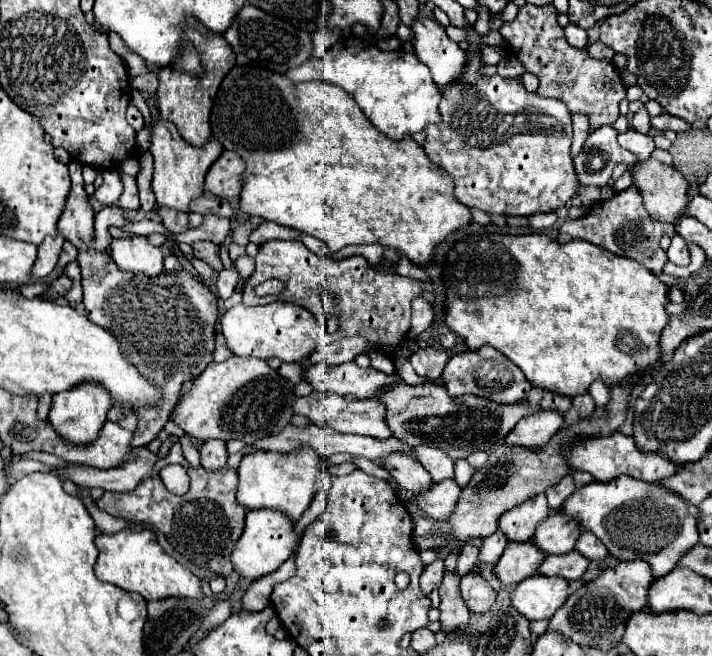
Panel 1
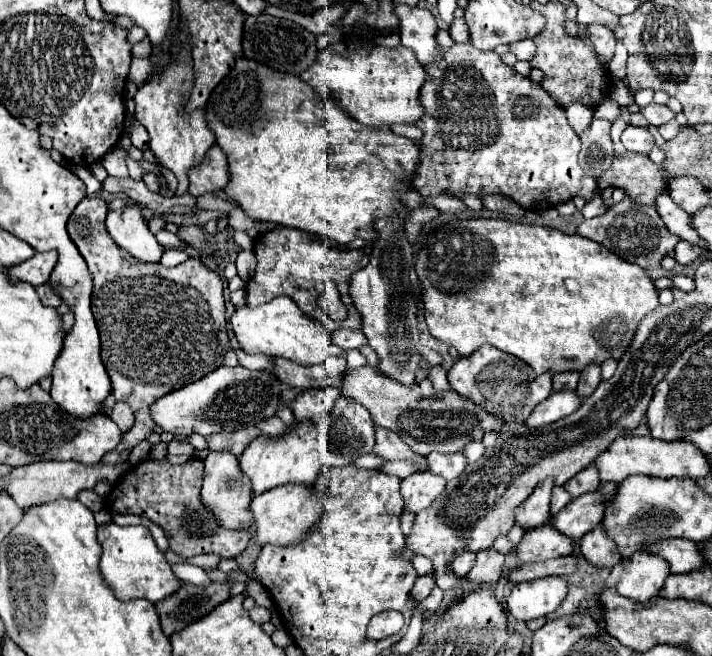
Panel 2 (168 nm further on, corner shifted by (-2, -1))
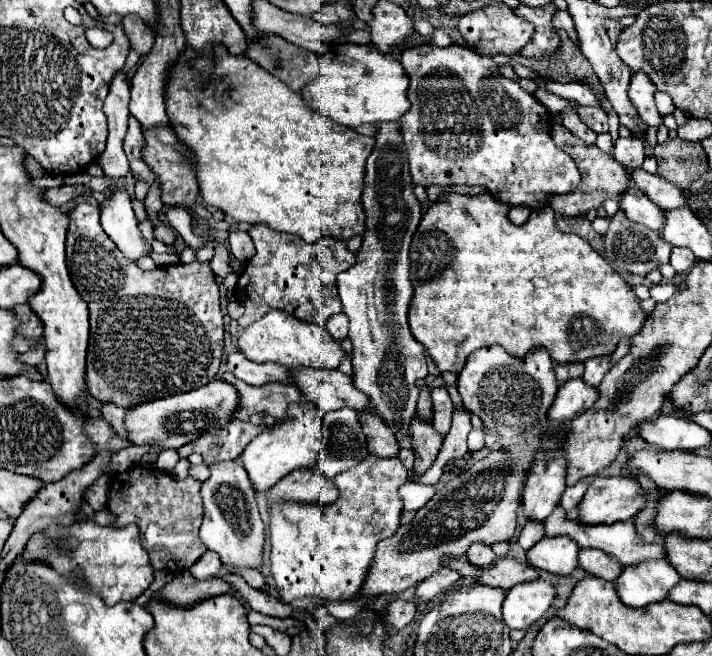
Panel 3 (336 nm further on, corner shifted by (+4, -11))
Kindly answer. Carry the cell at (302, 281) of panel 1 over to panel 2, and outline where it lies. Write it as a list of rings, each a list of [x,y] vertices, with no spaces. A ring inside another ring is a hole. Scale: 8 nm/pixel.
[[[279,227],[279,229],[273,229],[273,231],[257,237],[255,255],[257,255],[257,271],[251,277],[251,281],[247,283],[247,305],[249,307],[267,303],[279,295],[287,295],[299,305],[299,309],[305,315],[321,321],[331,333],[335,333],[341,327],[359,329],[359,331],[363,329],[363,319],[359,317],[359,311],[355,309],[355,305],[349,297],[351,273],[363,269],[363,265],[367,265],[367,261],[369,261],[369,255],[363,249],[353,249],[353,251],[345,251],[345,253],[333,251],[333,249],[321,245],[319,241],[311,239],[305,231],[291,229],[291,227]],[[325,279],[333,279],[337,283],[341,299],[343,299],[343,303],[347,303],[349,317],[343,323],[335,323],[335,321],[331,321],[329,315],[323,315],[323,311],[317,303],[319,297],[307,297],[307,291],[313,291],[315,285],[323,283]]]

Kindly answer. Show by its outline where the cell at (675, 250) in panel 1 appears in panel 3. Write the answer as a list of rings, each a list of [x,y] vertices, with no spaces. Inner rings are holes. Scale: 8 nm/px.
[[[673,247],[673,251],[671,251],[671,267],[673,267],[677,273],[683,273],[683,271],[691,269],[693,263],[695,263],[693,251],[683,249],[683,247]]]

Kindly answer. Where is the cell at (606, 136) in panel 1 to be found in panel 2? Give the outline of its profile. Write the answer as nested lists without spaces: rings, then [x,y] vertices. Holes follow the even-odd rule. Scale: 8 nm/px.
[[[595,117],[591,121],[589,129],[585,133],[581,133],[579,165],[593,179],[599,179],[609,169],[609,165],[615,157],[609,127],[611,127],[611,121]]]

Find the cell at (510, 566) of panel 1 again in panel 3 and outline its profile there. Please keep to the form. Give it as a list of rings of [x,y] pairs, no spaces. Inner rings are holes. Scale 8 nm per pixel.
[[[543,537],[535,547],[527,551],[529,565],[555,573],[555,575],[571,575],[577,567],[579,545],[569,537]]]

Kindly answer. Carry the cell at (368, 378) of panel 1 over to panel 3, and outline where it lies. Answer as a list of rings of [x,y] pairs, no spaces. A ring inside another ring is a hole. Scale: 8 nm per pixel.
[[[241,351],[231,353],[227,357],[227,369],[241,381],[249,385],[263,385],[271,381],[279,383],[291,383],[289,369],[277,365],[277,363],[253,363],[249,361]]]

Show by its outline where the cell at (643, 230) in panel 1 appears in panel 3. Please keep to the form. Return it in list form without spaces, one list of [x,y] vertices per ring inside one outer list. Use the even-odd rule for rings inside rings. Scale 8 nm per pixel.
[[[617,211],[611,217],[611,225],[609,231],[603,235],[603,245],[605,245],[605,255],[609,259],[609,263],[617,269],[617,271],[629,271],[633,275],[641,275],[645,277],[649,271],[659,269],[661,265],[669,263],[669,245],[659,237],[657,231],[649,231],[647,227],[641,227],[639,223],[633,223],[625,217],[625,213]]]

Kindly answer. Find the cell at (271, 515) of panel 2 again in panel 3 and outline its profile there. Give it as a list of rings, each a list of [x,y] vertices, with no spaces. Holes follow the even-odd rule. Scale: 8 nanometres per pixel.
[[[315,467],[309,471],[293,471],[281,483],[267,491],[269,503],[299,501],[299,503],[333,503],[339,499],[339,489],[331,479],[325,479]]]

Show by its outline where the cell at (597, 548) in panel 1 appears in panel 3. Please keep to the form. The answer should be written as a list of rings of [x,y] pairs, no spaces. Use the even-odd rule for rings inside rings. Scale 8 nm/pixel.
[[[581,549],[579,551],[579,567],[585,569],[593,577],[615,581],[617,575],[621,575],[623,567],[613,559],[613,555],[605,555],[605,551],[597,549]]]

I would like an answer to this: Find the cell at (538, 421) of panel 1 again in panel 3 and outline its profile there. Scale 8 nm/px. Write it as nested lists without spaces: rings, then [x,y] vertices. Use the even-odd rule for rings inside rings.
[[[581,377],[569,379],[567,383],[563,383],[559,387],[547,419],[549,421],[571,421],[579,413],[593,407],[595,401],[597,401],[597,389],[595,387],[587,385]]]

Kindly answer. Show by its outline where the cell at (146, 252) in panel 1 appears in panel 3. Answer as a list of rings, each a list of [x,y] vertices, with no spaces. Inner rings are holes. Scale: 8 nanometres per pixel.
[[[123,187],[115,191],[103,191],[103,193],[107,201],[99,205],[101,227],[131,261],[137,261],[149,251],[145,249],[143,237],[137,229],[137,219],[131,207],[131,197]]]

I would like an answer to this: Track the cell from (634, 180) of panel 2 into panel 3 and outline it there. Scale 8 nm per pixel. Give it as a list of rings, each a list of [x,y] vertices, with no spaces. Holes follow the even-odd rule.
[[[553,123],[551,125],[551,137],[553,141],[557,143],[557,147],[561,147],[579,167],[581,171],[581,183],[579,187],[575,187],[573,191],[565,193],[565,195],[553,195],[553,199],[549,201],[551,209],[557,213],[557,215],[563,215],[563,217],[577,217],[577,215],[585,215],[587,211],[591,209],[597,209],[601,207],[601,203],[605,199],[619,199],[627,189],[629,185],[629,175],[627,175],[627,169],[623,165],[619,165],[611,153],[603,153],[601,149],[597,149],[595,145],[589,147],[587,143],[581,143],[581,139],[577,139],[571,131],[567,131],[565,127]]]

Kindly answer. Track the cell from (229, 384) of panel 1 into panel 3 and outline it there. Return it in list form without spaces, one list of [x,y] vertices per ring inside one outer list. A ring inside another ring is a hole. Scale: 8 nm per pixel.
[[[223,379],[209,381],[205,387],[189,393],[179,393],[173,397],[141,403],[137,407],[127,409],[125,415],[127,439],[133,445],[161,445],[163,449],[179,449],[185,443],[191,443],[193,439],[227,425],[233,419],[237,403],[239,395],[235,387]]]

